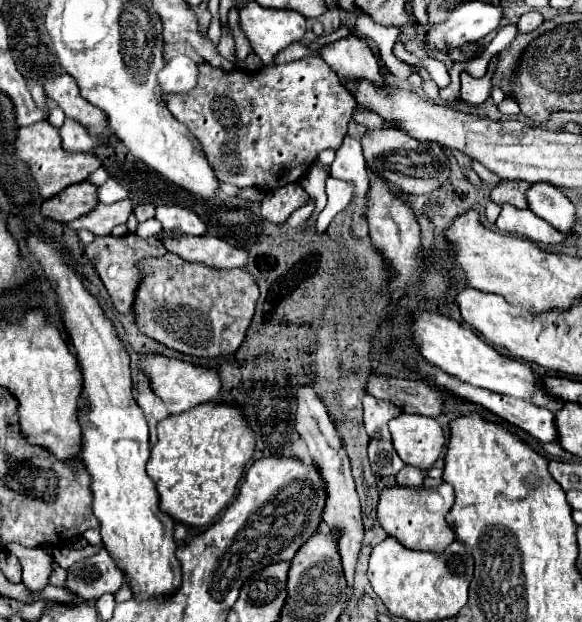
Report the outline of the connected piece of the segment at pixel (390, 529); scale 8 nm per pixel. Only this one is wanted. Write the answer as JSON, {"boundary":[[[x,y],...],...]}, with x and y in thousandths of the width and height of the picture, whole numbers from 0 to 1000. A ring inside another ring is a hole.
{"boundary":[[[770,777],[756,783],[663,783],[649,805],[649,838],[660,854],[711,886],[756,886],[780,870],[780,857],[766,841],[766,825],[780,812],[780,786]]]}

